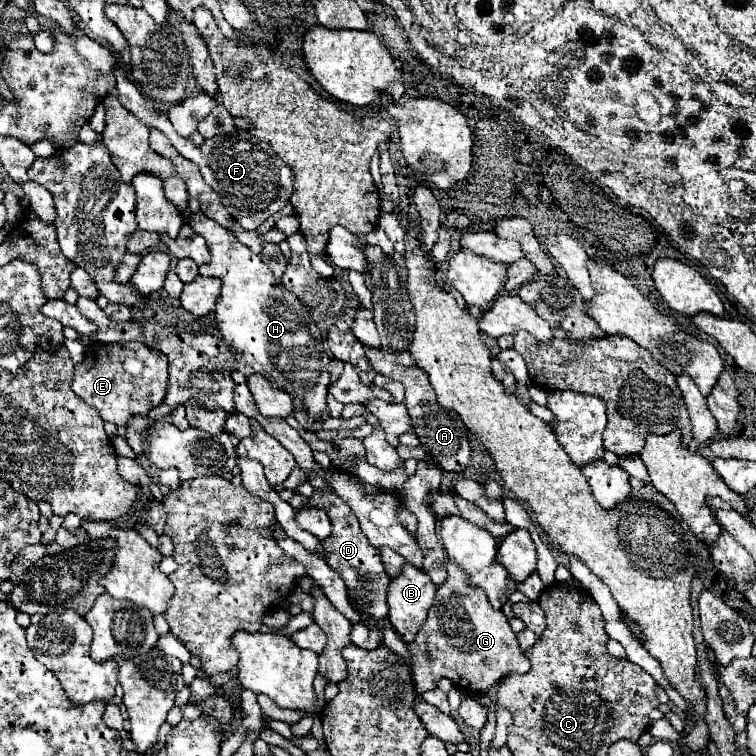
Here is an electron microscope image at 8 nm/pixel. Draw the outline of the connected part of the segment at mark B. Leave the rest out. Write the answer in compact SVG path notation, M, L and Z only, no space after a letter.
M405 563L401 573L391 579L387 593L387 603L391 607L391 625L407 643L415 639L415 633L427 619L433 597L433 581L423 569L417 569L411 563Z

